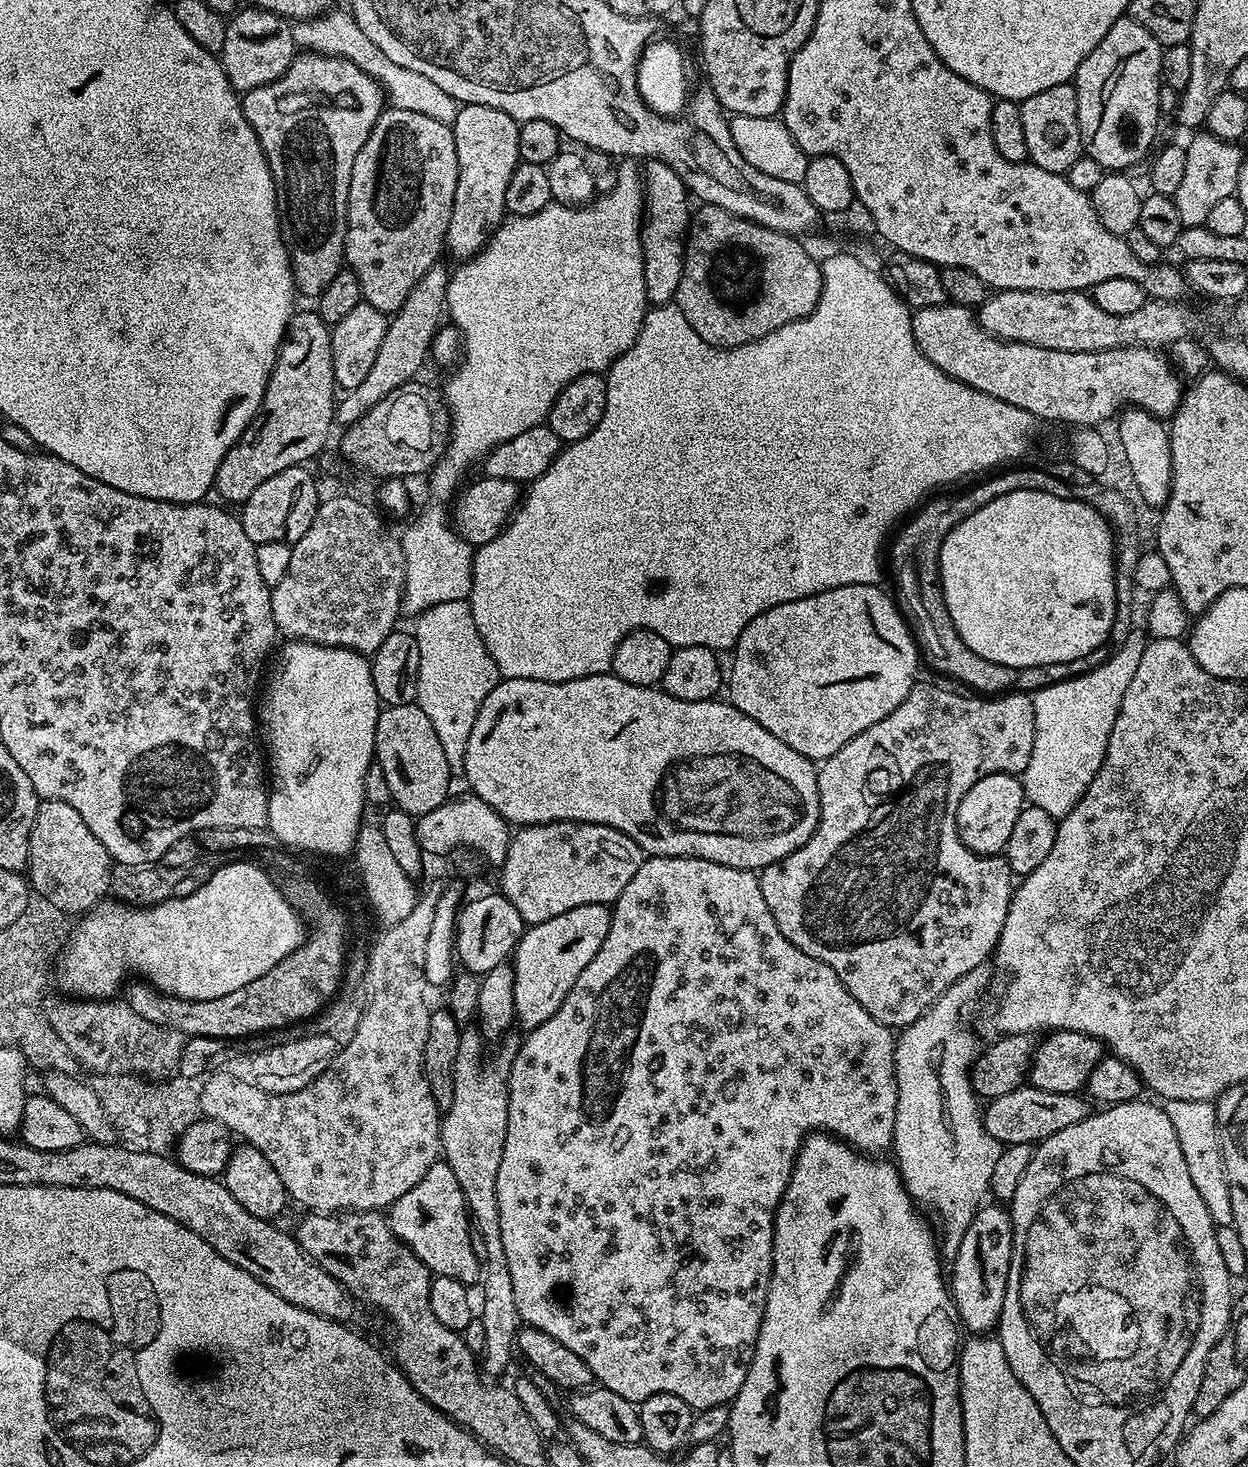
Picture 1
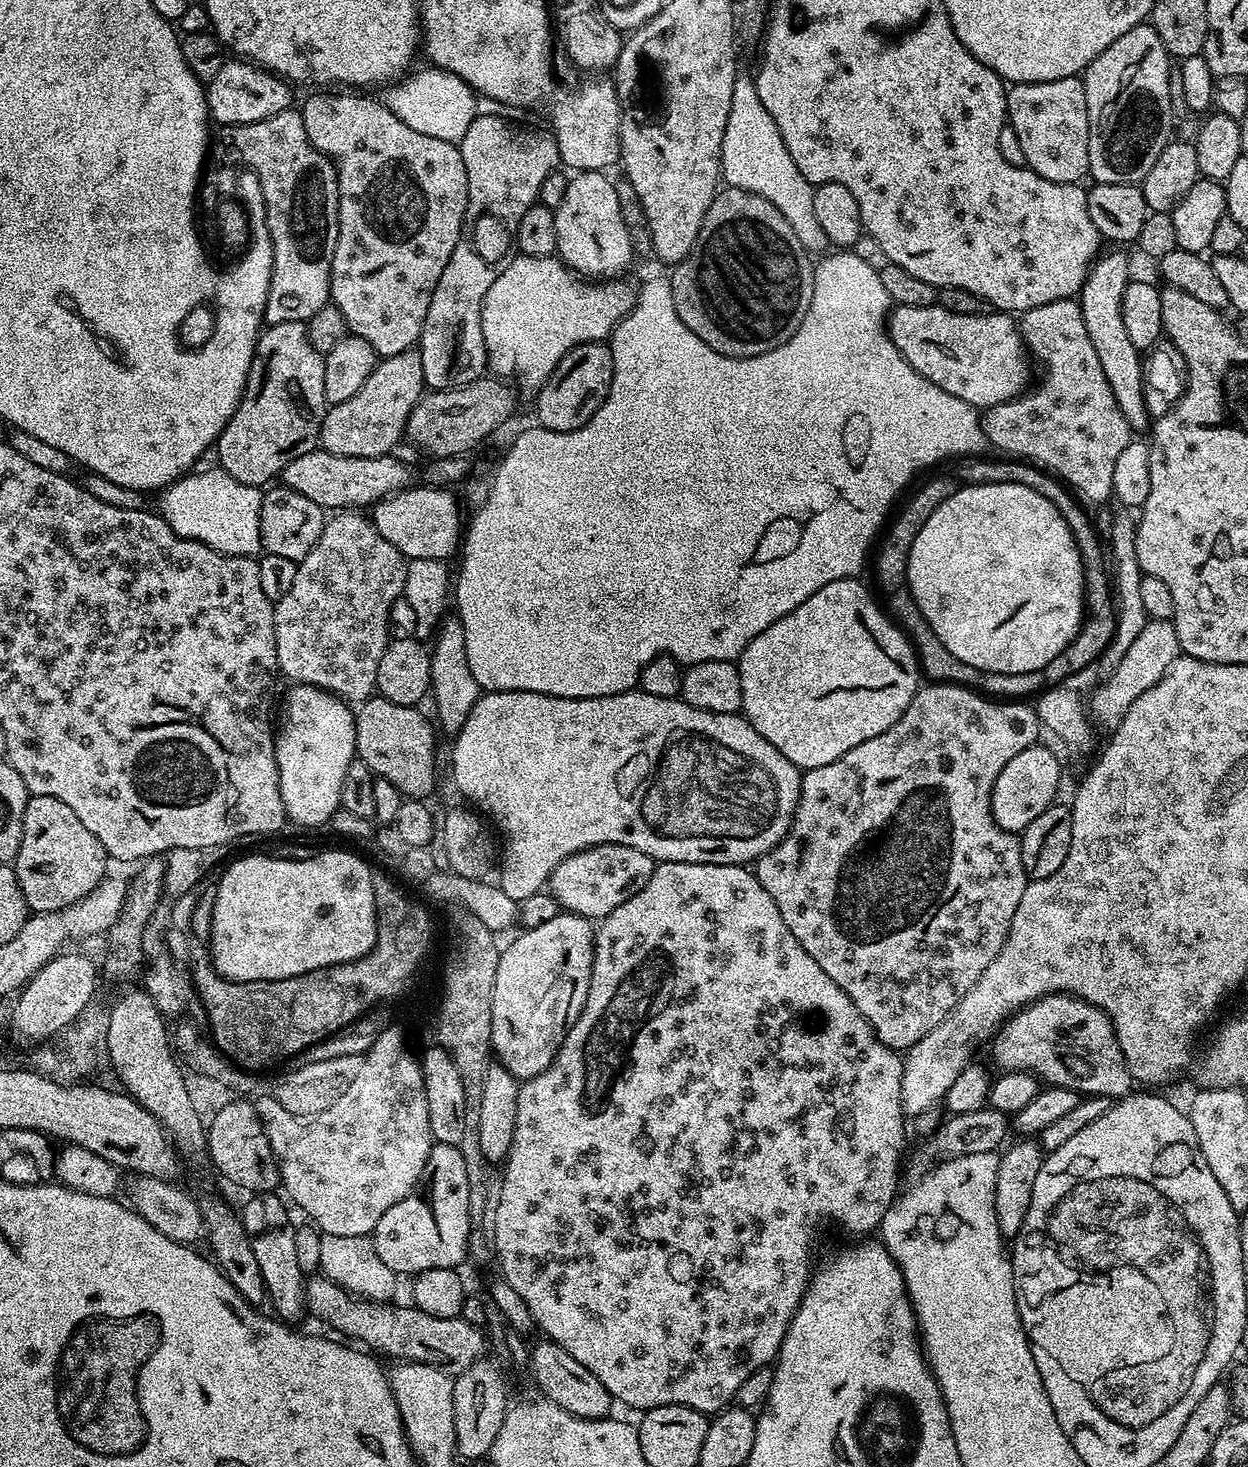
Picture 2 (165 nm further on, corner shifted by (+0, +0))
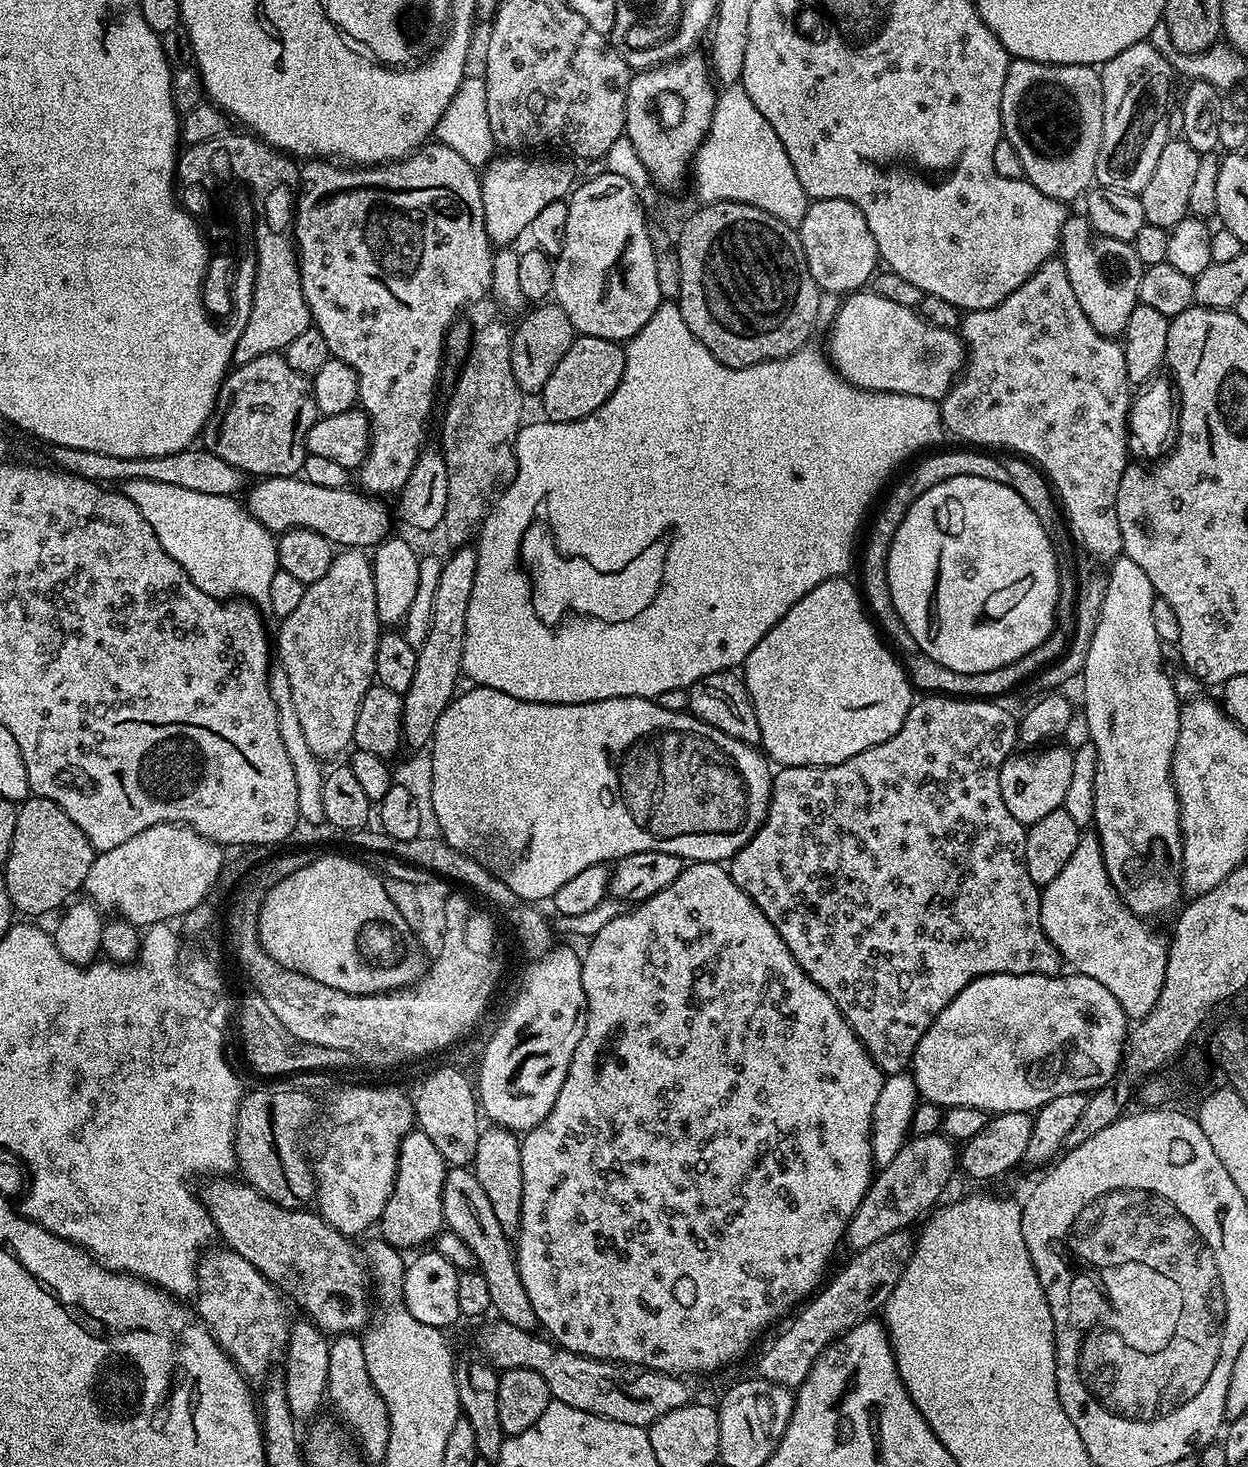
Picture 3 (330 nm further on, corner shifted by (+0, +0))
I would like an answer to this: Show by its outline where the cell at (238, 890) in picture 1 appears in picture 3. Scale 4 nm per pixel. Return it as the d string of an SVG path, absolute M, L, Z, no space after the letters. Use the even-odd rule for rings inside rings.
M317 855L309 865L295 869L288 876L281 876L278 886L274 886L266 894L266 898L260 907L260 941L274 958L282 966L294 970L298 974L306 974L306 978L314 978L314 982L323 982L325 986L334 986L334 990L346 990L346 994L355 996L369 996L379 992L395 992L397 988L406 988L416 983L426 971L426 953L422 947L422 941L417 933L408 925L406 918L394 906L386 890L384 880L376 877L364 864L359 864L356 860L347 860L344 856L322 856Z

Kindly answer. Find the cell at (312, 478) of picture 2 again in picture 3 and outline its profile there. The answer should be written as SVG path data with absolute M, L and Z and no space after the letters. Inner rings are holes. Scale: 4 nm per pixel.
M44 444L44 456L49 465L61 472L69 472L83 480L112 482L108 480L149 480L150 482L166 482L169 486L186 486L186 490L198 490L198 494L218 494L235 497L249 487L249 477L238 466L230 466L218 454L209 452L203 446L184 448L178 454L166 454L158 458L114 458L114 454L98 454L90 450L78 450L74 446L58 446Z

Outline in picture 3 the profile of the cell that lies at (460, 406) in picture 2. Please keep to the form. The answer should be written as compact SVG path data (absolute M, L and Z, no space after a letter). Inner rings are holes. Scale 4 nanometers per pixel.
M540 302L533 312L524 316L524 321L514 328L512 335L512 366L514 378L524 394L543 393L546 378L554 374L554 366L562 362L566 350L576 340L578 333L572 329L570 318L566 318L566 310L562 310L555 302Z

